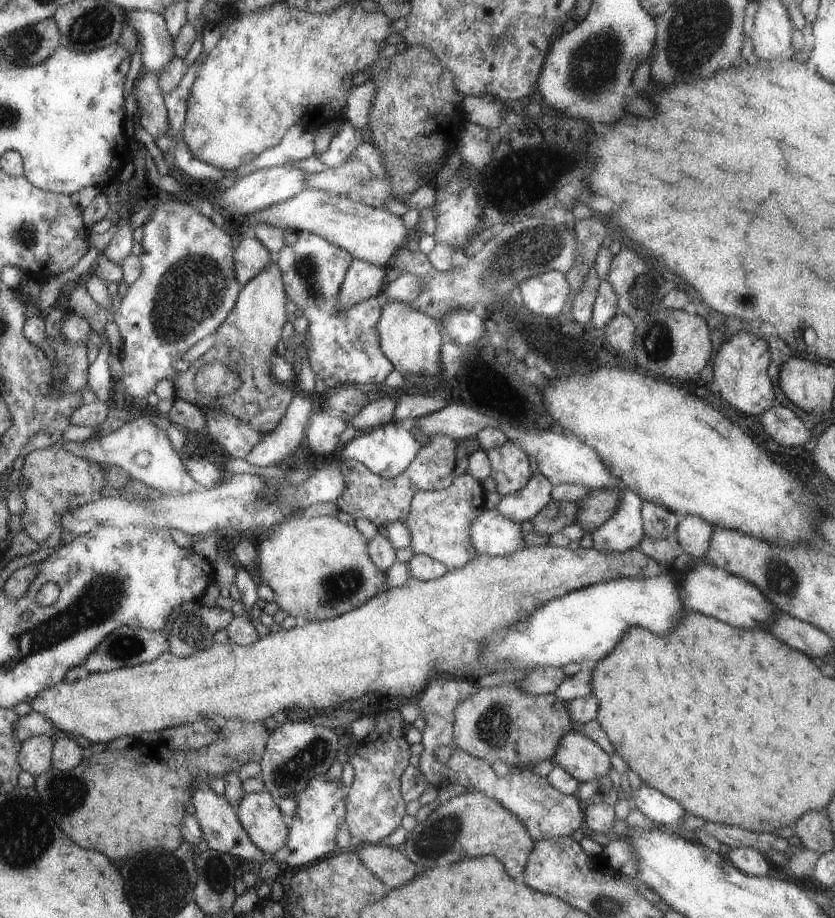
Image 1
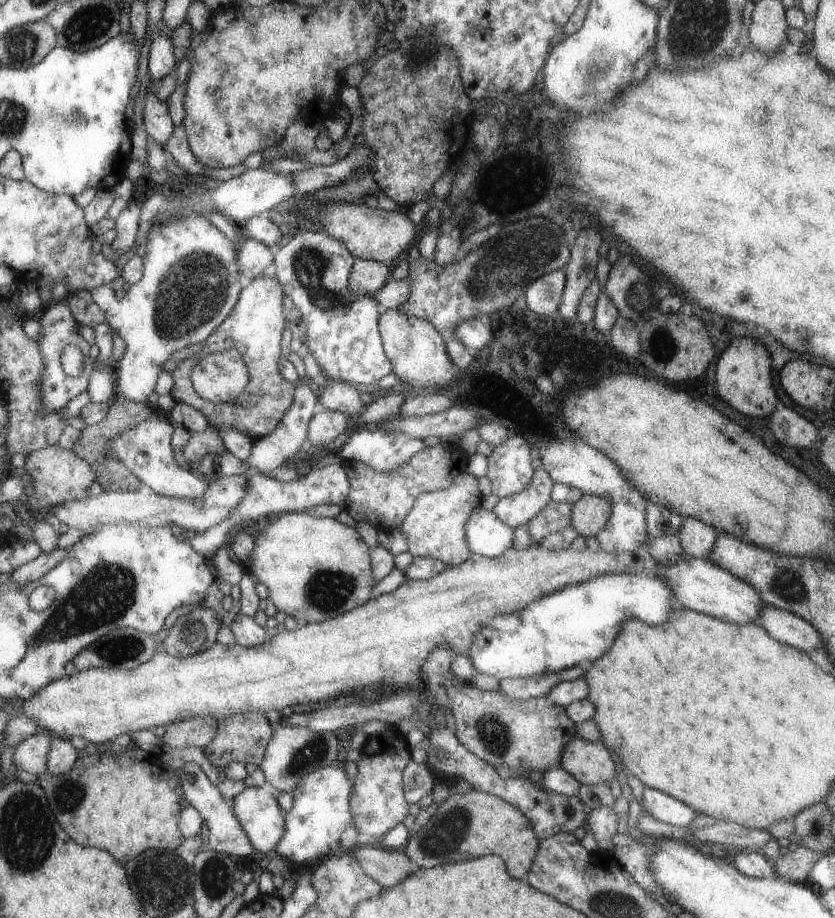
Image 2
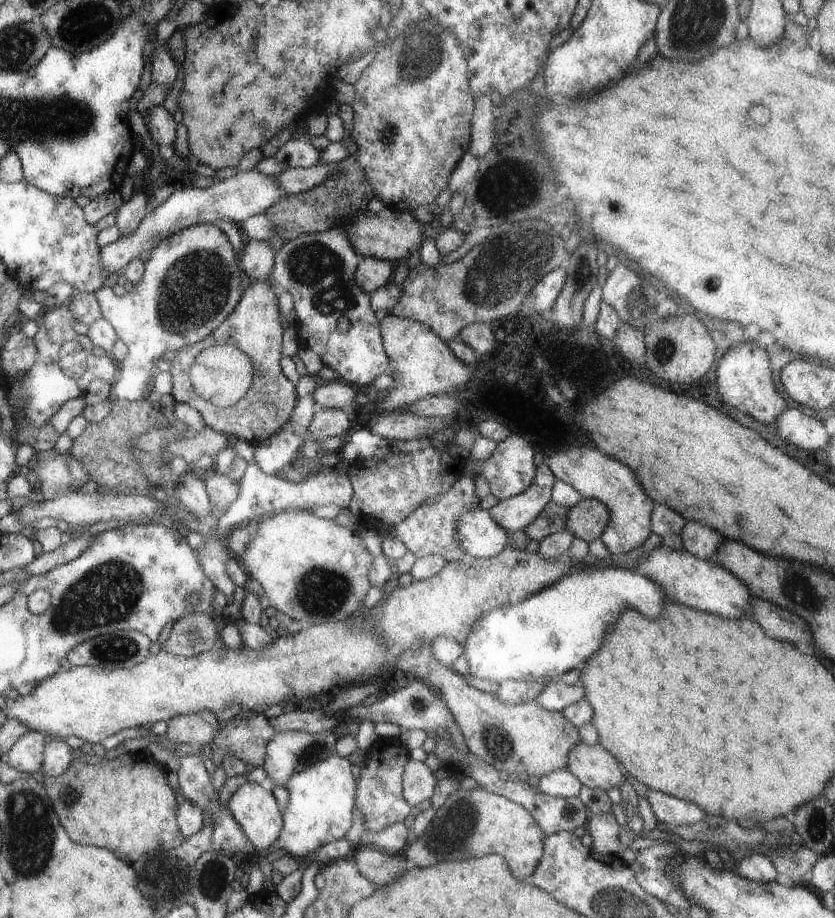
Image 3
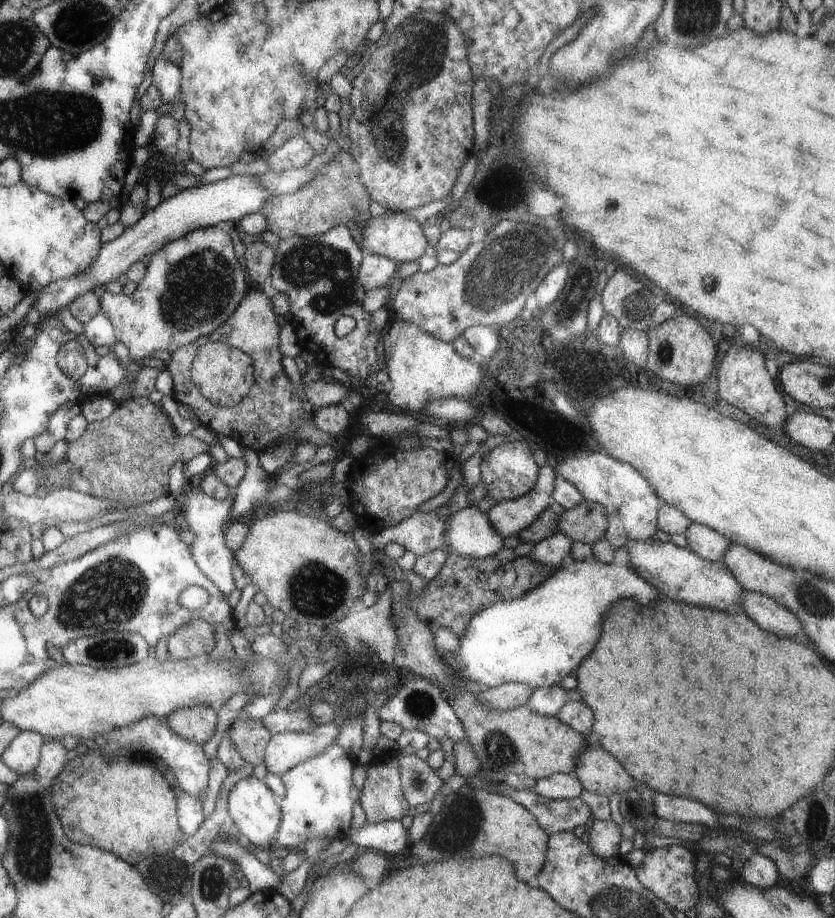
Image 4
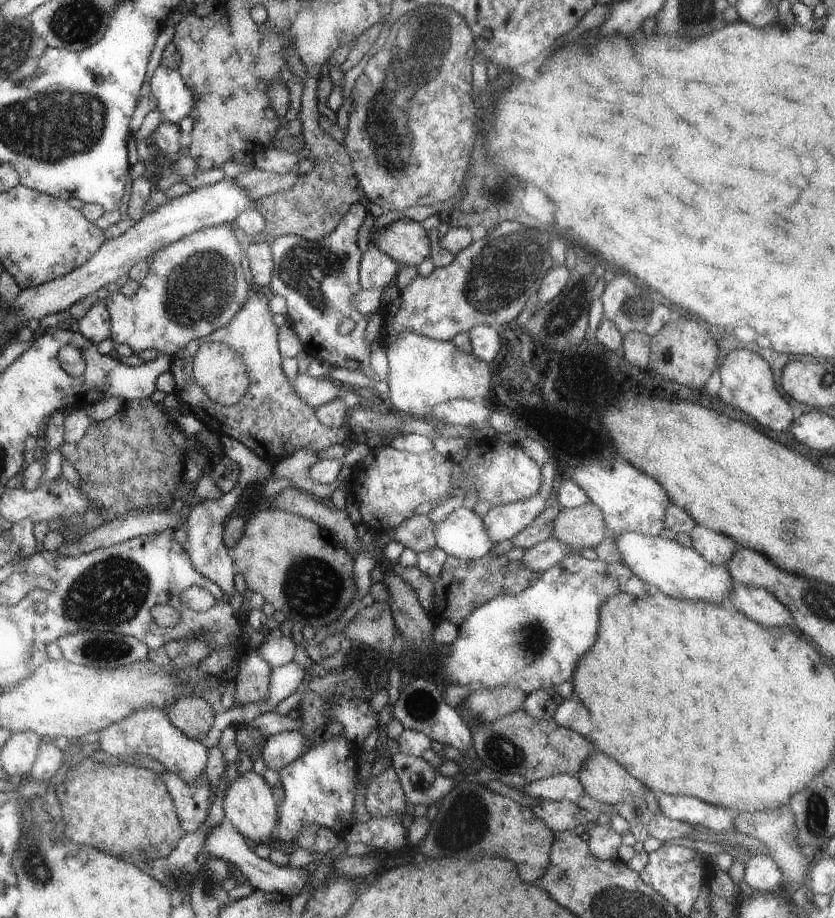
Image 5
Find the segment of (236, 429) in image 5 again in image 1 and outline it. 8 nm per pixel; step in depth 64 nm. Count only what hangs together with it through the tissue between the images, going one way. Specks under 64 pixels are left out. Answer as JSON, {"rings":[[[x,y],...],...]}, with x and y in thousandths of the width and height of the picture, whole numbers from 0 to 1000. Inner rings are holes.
{"rings":[[[326,282],[323,286],[320,286],[320,290],[315,291],[315,294],[311,294],[286,315],[280,332],[272,341],[269,349],[256,359],[259,366],[256,375],[238,390],[229,394],[224,403],[211,405],[211,408],[206,412],[211,429],[210,432],[214,432],[217,436],[236,441],[241,447],[246,443],[268,447],[269,449],[278,451],[278,454],[286,456],[292,463],[299,464],[304,469],[317,473],[323,468],[327,468],[327,465],[334,460],[334,458],[337,458],[344,441],[349,438],[353,428],[352,417],[339,415],[333,416],[323,410],[321,395],[325,386],[329,385],[328,381],[331,380],[335,359],[338,358],[339,353],[341,353],[341,350],[347,347],[341,342],[341,337],[339,336],[341,327],[343,320],[337,305],[337,297],[334,296],[333,290]],[[278,379],[283,379],[287,386],[287,389],[283,394],[277,394],[278,403],[279,399],[284,399],[283,403],[286,404],[286,418],[274,427],[274,429],[261,431],[260,434],[253,434],[250,430],[244,430],[243,428],[234,425],[231,411],[234,410],[235,403],[241,398],[246,397],[246,394],[250,394],[250,392],[260,392],[265,394],[272,393],[273,383]]]}

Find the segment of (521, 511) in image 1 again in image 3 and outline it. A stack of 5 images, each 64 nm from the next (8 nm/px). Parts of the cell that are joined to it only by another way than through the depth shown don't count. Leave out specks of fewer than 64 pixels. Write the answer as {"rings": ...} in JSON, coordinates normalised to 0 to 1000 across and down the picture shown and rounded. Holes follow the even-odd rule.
{"rings":[[[646,507],[634,529],[617,540],[596,545],[584,554],[586,562],[607,582],[626,577],[659,546],[659,534],[665,524],[660,513],[653,507]]]}

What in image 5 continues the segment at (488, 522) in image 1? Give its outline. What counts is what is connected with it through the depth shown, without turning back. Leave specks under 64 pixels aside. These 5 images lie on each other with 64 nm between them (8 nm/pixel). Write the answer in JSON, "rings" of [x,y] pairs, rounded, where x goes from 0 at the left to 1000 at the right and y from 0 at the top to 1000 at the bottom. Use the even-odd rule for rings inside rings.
{"rings":[[[558,552],[544,554],[528,569],[520,569],[519,573],[522,596],[534,605],[565,611],[583,606],[593,597],[576,564]]]}

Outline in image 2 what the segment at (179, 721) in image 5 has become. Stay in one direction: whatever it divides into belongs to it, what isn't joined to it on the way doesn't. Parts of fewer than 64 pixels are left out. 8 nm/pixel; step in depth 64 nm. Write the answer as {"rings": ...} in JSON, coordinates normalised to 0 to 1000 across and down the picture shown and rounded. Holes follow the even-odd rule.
{"rings":[[[247,779],[217,782],[198,791],[198,797],[192,806],[196,813],[243,816],[257,803],[259,786],[260,784]]]}

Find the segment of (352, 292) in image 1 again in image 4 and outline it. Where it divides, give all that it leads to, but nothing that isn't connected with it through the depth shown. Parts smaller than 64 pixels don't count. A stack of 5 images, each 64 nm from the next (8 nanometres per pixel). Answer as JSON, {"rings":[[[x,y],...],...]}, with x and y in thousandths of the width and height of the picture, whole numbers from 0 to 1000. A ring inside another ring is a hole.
{"rings":[[[436,275],[430,288],[426,305],[436,317],[459,313],[469,307],[478,289],[449,275]]]}

